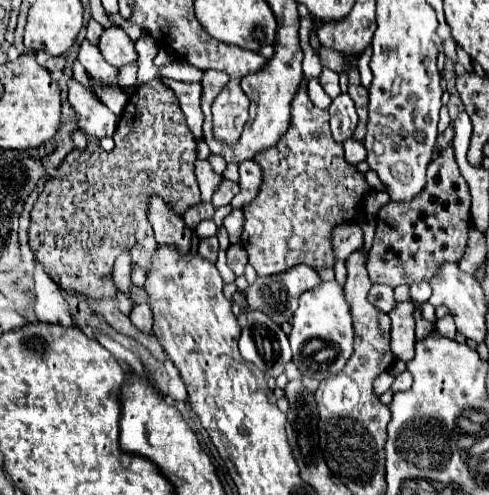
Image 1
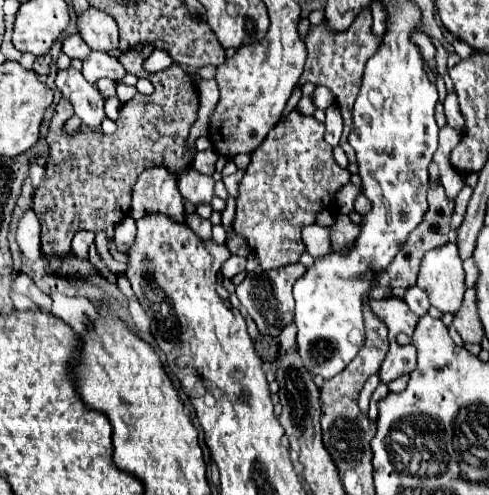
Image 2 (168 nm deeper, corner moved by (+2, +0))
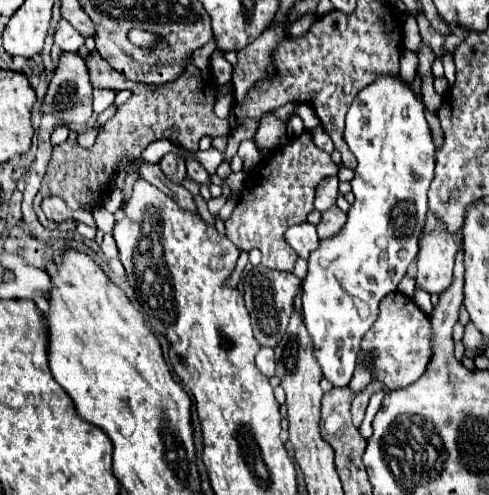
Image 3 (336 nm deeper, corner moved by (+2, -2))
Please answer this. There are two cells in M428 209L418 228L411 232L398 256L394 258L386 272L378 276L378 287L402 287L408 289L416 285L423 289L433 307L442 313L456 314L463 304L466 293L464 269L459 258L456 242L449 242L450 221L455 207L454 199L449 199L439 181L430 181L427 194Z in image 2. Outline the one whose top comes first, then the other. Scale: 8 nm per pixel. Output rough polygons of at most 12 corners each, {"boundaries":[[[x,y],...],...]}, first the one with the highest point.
{"boundaries":[[[430,181],[428,209],[378,287],[416,285],[430,249],[449,242],[455,207],[439,181]],[[456,242],[430,249],[416,286],[456,314],[466,293]]]}

